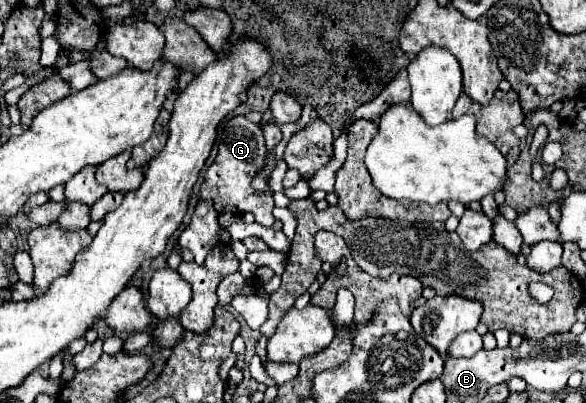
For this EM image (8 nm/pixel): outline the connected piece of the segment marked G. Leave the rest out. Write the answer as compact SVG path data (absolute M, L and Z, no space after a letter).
M235 116L227 120L219 134L219 152L215 162L207 168L205 180L201 184L201 198L211 200L217 212L243 214L253 212L255 220L263 226L273 226L273 196L257 196L251 190L251 178L265 166L265 138L263 130L247 120L245 116Z

